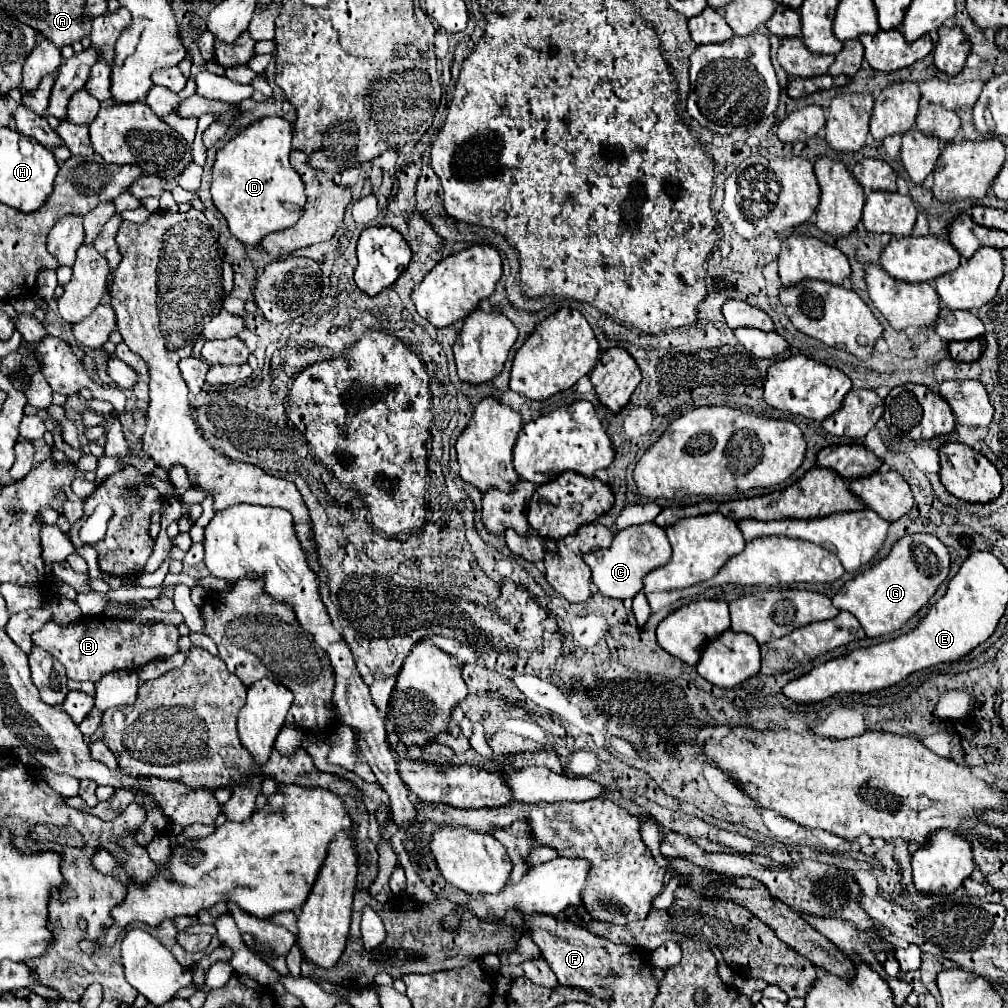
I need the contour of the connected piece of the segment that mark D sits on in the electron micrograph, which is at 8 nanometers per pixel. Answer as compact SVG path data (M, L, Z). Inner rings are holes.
M263 118L217 152L211 180L213 204L225 216L231 234L247 246L259 246L267 234L295 226L305 210L305 184L289 164L291 138L291 122Z

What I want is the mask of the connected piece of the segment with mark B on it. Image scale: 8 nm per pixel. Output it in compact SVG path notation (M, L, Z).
M95 616L95 620L83 620L69 626L59 626L49 620L33 636L33 644L57 658L71 680L89 680L97 682L103 674L115 670L135 670L151 660L167 658L177 652L179 632L173 624L149 624L141 626L135 622L121 622L115 618Z

